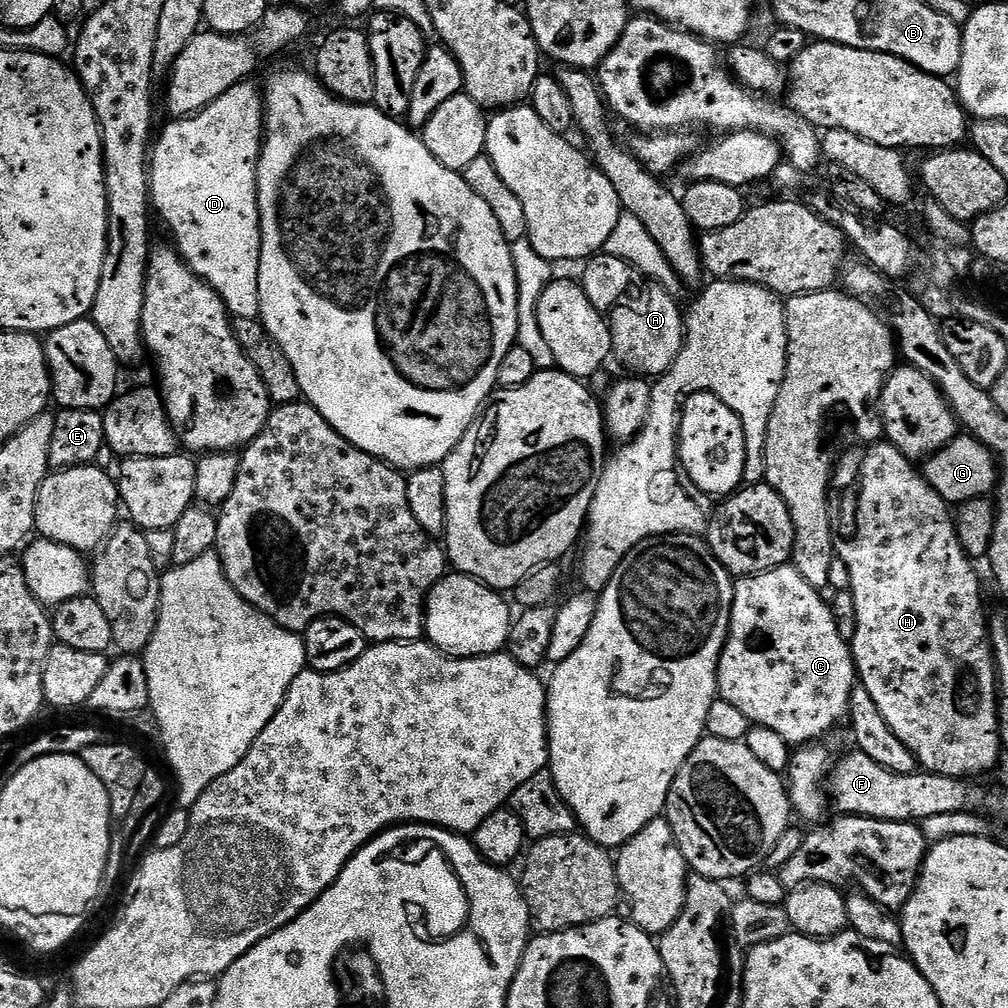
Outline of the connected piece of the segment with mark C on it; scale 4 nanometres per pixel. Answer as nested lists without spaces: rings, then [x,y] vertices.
[[[791,563],[739,577],[732,585],[728,637],[716,671],[719,699],[738,706],[753,725],[761,724],[782,734],[789,746],[823,741],[831,728],[843,725],[852,691],[858,687],[849,641],[838,634],[831,603],[820,596],[823,596],[821,589],[810,586]]]

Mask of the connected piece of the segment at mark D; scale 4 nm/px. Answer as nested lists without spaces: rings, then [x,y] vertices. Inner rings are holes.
[[[245,82],[226,90],[222,98],[214,98],[210,106],[206,106],[195,116],[185,116],[180,119],[172,118],[167,121],[164,133],[157,135],[154,147],[150,152],[150,200],[160,211],[162,219],[168,223],[170,231],[176,235],[175,247],[190,267],[195,276],[206,281],[218,295],[224,299],[224,305],[236,320],[254,320],[259,317],[260,303],[258,302],[258,270],[260,269],[260,207],[258,206],[258,162],[260,150],[264,146],[264,97],[261,89],[255,88],[252,82]]]

